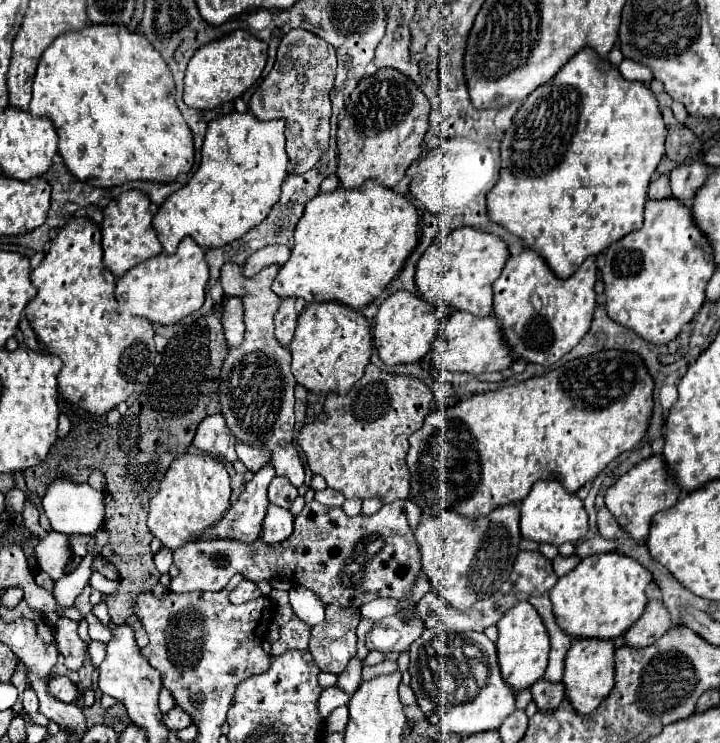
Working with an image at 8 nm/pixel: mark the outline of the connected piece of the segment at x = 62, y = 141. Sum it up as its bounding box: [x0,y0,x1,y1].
[29,25,195,187]

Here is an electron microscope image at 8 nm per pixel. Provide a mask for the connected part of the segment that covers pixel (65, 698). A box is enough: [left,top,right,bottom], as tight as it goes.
[51,677,79,703]

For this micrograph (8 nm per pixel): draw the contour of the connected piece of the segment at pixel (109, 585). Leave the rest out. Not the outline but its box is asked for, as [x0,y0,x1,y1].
[91,571,119,599]

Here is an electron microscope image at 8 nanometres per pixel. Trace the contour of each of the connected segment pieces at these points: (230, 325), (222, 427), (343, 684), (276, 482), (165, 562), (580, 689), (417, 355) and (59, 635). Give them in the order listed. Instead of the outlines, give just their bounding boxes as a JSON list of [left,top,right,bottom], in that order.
[[223,297,245,349],[193,413,237,463],[337,657,363,693],[269,477,297,509],[155,549,171,573],[565,639,615,713],[373,291,439,365],[53,617,89,669]]

